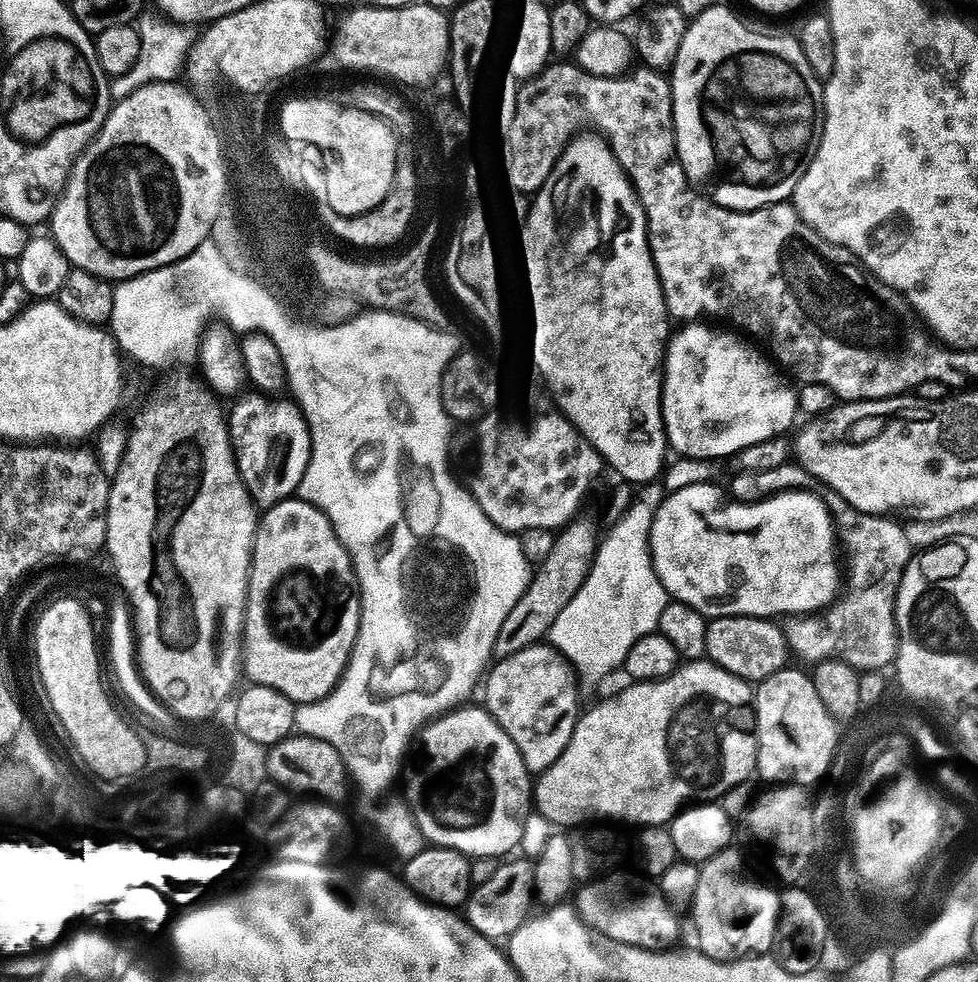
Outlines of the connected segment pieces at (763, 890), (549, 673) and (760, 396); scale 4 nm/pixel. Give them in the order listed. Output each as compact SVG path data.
M724 848L700 865L698 890L694 890L690 909L696 927L695 947L722 961L771 953L776 942L776 923L780 921L780 892L756 880L747 880L744 860L734 849Z
M547 642L531 644L510 658L496 660L482 680L483 707L510 734L522 754L529 773L544 772L566 750L570 734L582 711L573 665L558 649Z
M688 322L683 325L684 329L680 333L673 335L669 339L668 347L664 353L664 387L660 394L660 409L664 418L664 433L668 436L668 447L674 453L680 456L689 456L692 460L716 460L719 456L735 457L744 448L754 446L754 442L766 442L775 436L783 436L789 430L788 427L795 422L798 417L798 409L796 406L797 389L791 388L784 379L785 373L767 355L763 356L756 348L751 348L747 344L749 341L743 335L737 334L735 331L723 332L720 328L711 328L708 322Z

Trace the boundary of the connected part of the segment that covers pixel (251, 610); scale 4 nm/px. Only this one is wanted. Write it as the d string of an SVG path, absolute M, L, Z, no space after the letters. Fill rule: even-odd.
M289 498L278 502L272 508L263 509L256 526L256 537L252 539L252 565L248 571L248 597L244 607L244 634L242 637L243 675L245 677L248 675L247 679L253 684L270 686L274 690L286 694L286 698L290 698L293 704L297 706L320 700L326 694L330 694L332 687L343 676L344 668L348 664L348 655L351 654L352 647L356 641L359 625L360 589L356 586L356 571L352 565L350 554L344 549L342 542L334 534L332 524L326 518L326 514L322 514L322 510L318 510L310 502L299 498ZM314 656L322 656L320 660L326 666L314 666Z

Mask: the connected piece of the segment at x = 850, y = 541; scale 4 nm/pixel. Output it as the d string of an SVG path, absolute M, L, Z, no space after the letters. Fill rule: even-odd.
M821 487L818 495L839 529L838 540L844 543L844 552L848 555L848 584L852 589L844 597L841 595L823 614L804 614L793 619L796 621L792 625L787 625L791 655L811 662L835 657L861 674L887 669L887 664L889 667L896 659L898 643L896 587L914 555L914 547L907 534L892 521L895 519L858 512L833 488Z

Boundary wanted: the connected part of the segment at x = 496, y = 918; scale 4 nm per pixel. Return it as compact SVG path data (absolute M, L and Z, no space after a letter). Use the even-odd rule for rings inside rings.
M505 859L495 871L494 878L475 885L468 895L466 905L466 919L468 925L478 934L482 934L490 941L504 942L514 935L529 919L532 906L534 907L535 863L528 860ZM468 911L468 912L467 912Z

